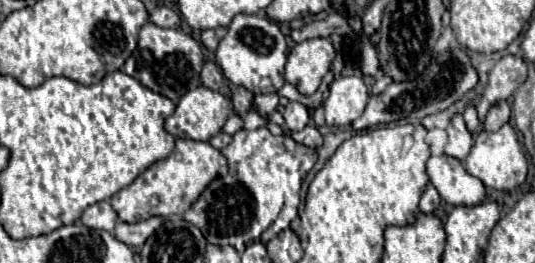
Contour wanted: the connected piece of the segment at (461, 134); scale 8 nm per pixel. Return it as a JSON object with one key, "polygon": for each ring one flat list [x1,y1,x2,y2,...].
{"polygon":[[455,113,451,117,451,125,447,127,447,133,449,133,449,141,447,141,445,149,443,149,443,153,463,161,467,157,471,145,473,145,473,137,471,137,461,113]]}

